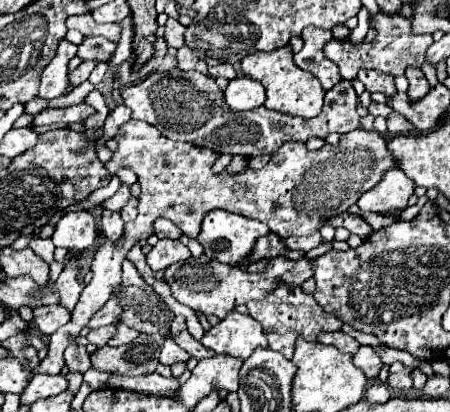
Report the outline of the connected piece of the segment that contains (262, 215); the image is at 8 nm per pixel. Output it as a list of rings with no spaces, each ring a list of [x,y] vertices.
[[[129,120],[125,122],[117,136],[117,150],[113,158],[107,162],[107,168],[111,174],[115,174],[117,168],[127,166],[137,174],[141,194],[139,194],[139,214],[133,222],[125,224],[125,234],[117,240],[117,244],[111,244],[111,240],[105,240],[91,264],[93,280],[83,288],[81,298],[71,312],[71,322],[61,326],[55,334],[49,336],[49,352],[47,358],[41,360],[41,364],[33,370],[45,372],[45,374],[59,374],[65,366],[63,350],[79,336],[81,328],[87,326],[89,318],[109,300],[115,286],[121,284],[121,264],[131,250],[133,244],[139,240],[145,240],[151,236],[153,220],[163,216],[175,222],[181,232],[189,238],[197,238],[201,230],[201,220],[209,210],[223,208],[227,212],[243,214],[247,218],[257,218],[259,222],[265,222],[271,232],[279,234],[281,238],[289,236],[301,236],[301,214],[307,216],[323,216],[331,218],[341,212],[345,212],[351,204],[359,200],[363,192],[373,188],[385,170],[395,168],[395,160],[387,152],[385,136],[373,132],[367,132],[363,128],[351,130],[341,136],[341,142],[337,146],[325,144],[321,150],[307,150],[303,142],[285,142],[279,152],[271,156],[271,160],[261,170],[245,168],[239,174],[229,174],[223,170],[221,174],[213,172],[213,164],[217,160],[217,154],[211,150],[201,150],[199,146],[191,146],[189,142],[175,142],[169,138],[159,136],[159,130],[147,122]]]

